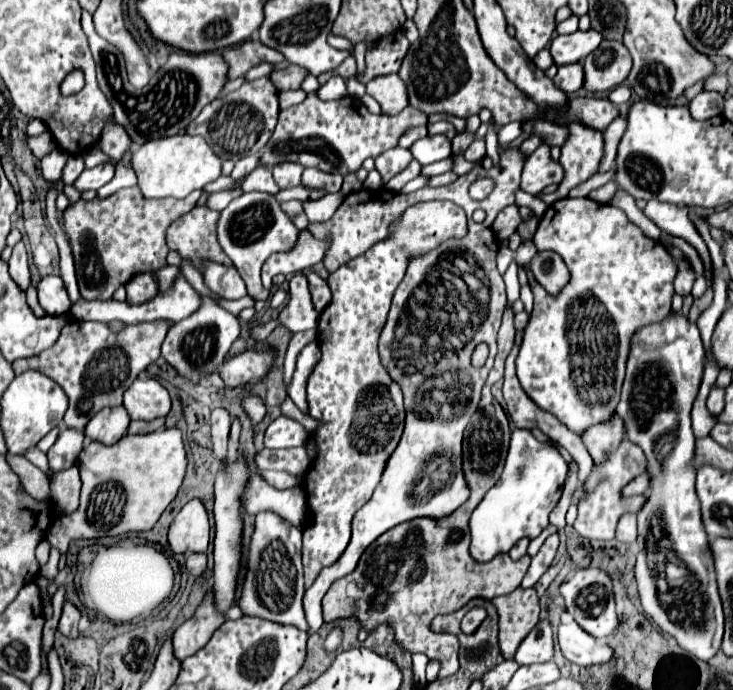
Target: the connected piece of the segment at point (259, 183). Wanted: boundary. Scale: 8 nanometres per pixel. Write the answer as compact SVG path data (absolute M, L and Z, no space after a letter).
M261 165L257 167L253 173L251 173L251 179L247 177L243 181L243 191L267 191L267 193L277 193L279 191L279 185L275 183L273 179L273 173L267 165Z

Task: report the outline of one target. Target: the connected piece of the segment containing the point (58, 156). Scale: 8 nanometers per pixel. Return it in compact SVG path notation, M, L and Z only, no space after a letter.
M55 149L49 155L45 155L40 161L43 179L49 183L59 183L63 177L63 167L65 167L67 159L69 159L69 153L65 153L61 149Z

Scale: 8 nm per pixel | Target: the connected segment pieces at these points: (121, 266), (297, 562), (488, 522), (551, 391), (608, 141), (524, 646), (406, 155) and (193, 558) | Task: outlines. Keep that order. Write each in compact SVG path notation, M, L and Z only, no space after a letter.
M139 187L119 189L117 193L93 201L77 201L63 213L65 233L73 249L77 281L83 299L111 299L117 287L131 281L137 273L167 267L169 247L165 243L167 227L189 213L203 191L193 191L187 199L145 199Z
M263 511L255 517L255 531L251 535L247 573L243 581L241 597L237 599L243 615L263 617L267 621L295 625L309 631L309 623L303 611L303 565L301 565L301 529L285 521L283 517Z
M515 429L501 479L485 493L471 513L471 557L479 563L487 563L495 555L509 553L509 549L523 537L535 539L549 525L549 513L561 497L565 477L567 463L555 447L537 441L527 429Z
M561 199L553 205L549 205L549 209L545 211L545 215L541 217L541 223L539 223L539 229L535 233L535 239L533 239L537 251L545 251L545 249L551 249L555 253L559 253L563 257L563 261L567 263L567 267L571 269L571 281L569 285L557 295L557 297L551 297L545 289L535 280L531 271L527 271L527 278L531 289L533 289L533 295L535 296L535 305L533 305L533 313L531 313L531 321L529 321L529 327L525 329L525 335L523 335L523 343L521 343L521 351L519 351L519 357L517 357L517 377L519 377L519 383L523 387L523 391L531 397L531 401L541 407L543 411L555 415L565 427L569 427L573 433L581 433L585 431L587 427L595 425L595 423L601 423L605 419L609 419L609 415L615 411L617 403L619 403L619 395L621 395L621 385L623 385L623 377L625 377L625 365L627 365L627 353L631 349L631 335L637 333L639 327L645 327L645 325L651 325L651 323L659 323L663 321L669 313L671 313L671 299L673 299L673 281L677 277L677 259L673 255L669 255L669 251L659 243L659 241L653 241L649 237L645 237L641 233L641 229L637 225L633 225L625 211L613 207L613 205L607 205L607 203L597 203L597 201L591 201L591 199Z
M617 117L611 123L611 127L607 127L603 131L603 137L605 137L605 155L603 155L599 171L609 171L613 167L615 155L617 155L617 147L619 147L619 139L623 137L625 127L627 127L627 119L625 117Z
M541 619L537 627L519 645L515 661L519 665L533 665L533 663L547 663L551 659L553 659L553 633L549 621Z
M401 147L389 149L383 155L379 155L375 159L375 165L377 165L377 171L383 177L383 183L387 183L393 175L397 175L399 171L403 171L411 163L411 159L413 157L411 157L409 149L401 149Z
M191 553L191 555L187 555L187 559L185 559L185 569L187 569L187 573L191 573L191 575L195 575L195 577L199 577L199 575L205 571L205 565L207 565L205 553Z

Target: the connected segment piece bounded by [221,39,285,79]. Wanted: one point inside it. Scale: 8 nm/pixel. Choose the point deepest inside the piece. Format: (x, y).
(241, 58)

